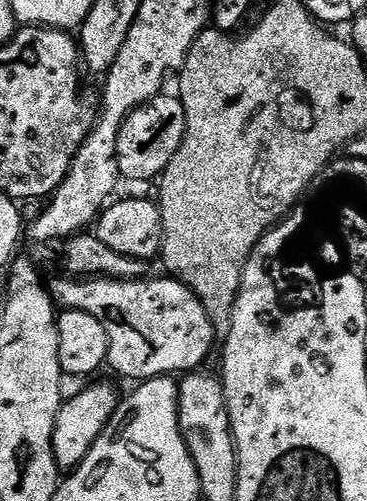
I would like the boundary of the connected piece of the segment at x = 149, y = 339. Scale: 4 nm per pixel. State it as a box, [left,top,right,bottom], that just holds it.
[50,277,216,379]

